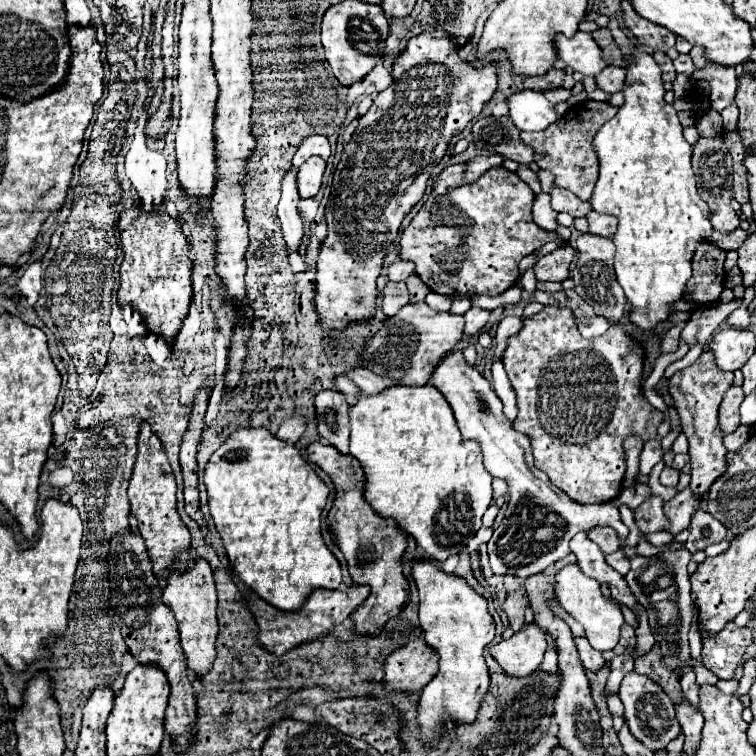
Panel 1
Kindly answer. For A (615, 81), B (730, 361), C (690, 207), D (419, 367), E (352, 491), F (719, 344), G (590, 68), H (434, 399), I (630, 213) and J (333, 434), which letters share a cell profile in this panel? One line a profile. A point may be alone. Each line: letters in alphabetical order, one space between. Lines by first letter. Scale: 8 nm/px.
A
B F
C I
D
E
G
H
J

